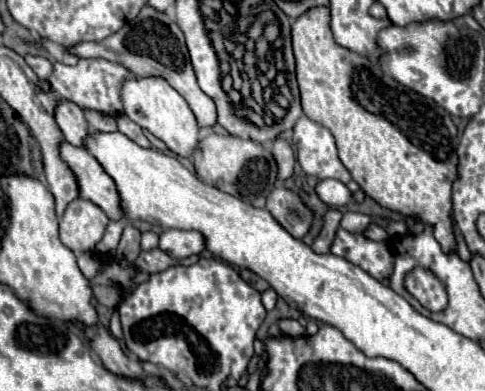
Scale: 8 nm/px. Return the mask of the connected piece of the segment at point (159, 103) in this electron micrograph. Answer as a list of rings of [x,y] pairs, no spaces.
[[[158,77],[126,81],[122,85],[122,103],[124,103],[124,115],[128,115],[142,129],[148,129],[154,137],[164,141],[174,155],[192,157],[196,153],[200,141],[198,121],[188,103],[166,81]]]

